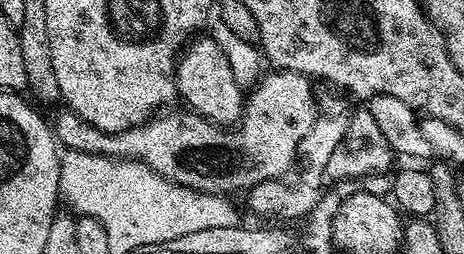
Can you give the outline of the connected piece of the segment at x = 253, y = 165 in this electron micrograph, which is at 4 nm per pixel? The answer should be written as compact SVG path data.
M265 71L260 79L251 85L244 102L244 114L240 117L239 124L231 130L218 124L211 124L205 116L199 116L195 110L183 110L184 112L168 110L125 132L103 132L80 120L78 114L61 110L56 116L56 121L54 119L51 121L50 127L57 145L63 146L67 151L115 156L121 160L142 160L158 175L165 176L173 184L194 188L197 192L209 192L215 196L240 191L243 193L256 184L265 184L267 180L287 177L284 175L291 168L293 171L297 163L299 143L310 132L318 115L316 96L312 93L312 87L314 87L313 81L300 72Z

